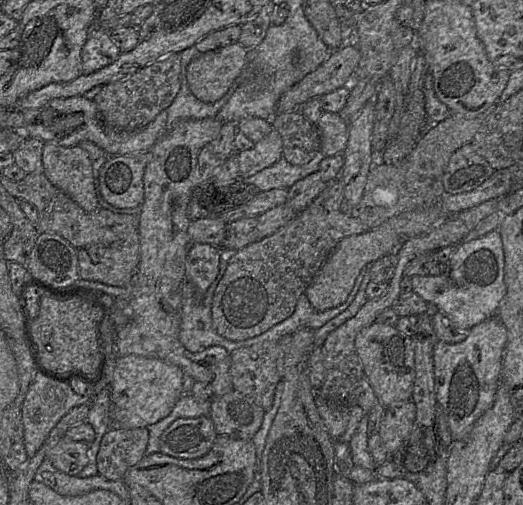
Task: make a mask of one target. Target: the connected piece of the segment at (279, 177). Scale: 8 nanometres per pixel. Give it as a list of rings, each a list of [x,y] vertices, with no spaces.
[[[319,151],[304,165],[292,165],[285,158],[280,158],[273,165],[252,176],[243,178],[242,181],[247,184],[253,184],[260,191],[267,191],[274,188],[289,189],[295,182],[318,171],[319,164],[325,157]]]

